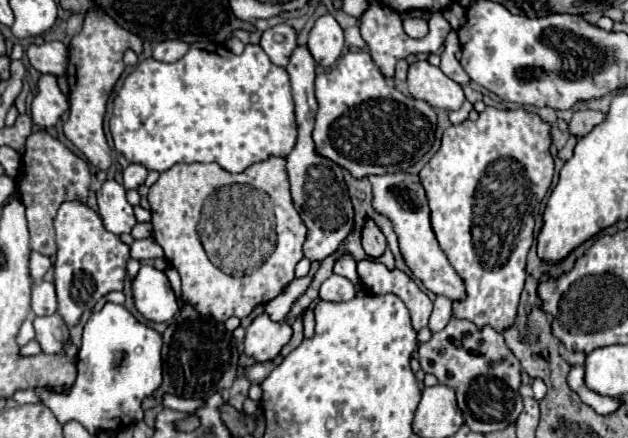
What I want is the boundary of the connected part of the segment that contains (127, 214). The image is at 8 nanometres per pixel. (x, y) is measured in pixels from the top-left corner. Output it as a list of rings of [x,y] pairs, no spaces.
[[[106,180],[102,188],[96,192],[100,218],[104,228],[112,234],[131,233],[136,226],[136,218],[132,206],[126,200],[126,188],[116,180]]]

